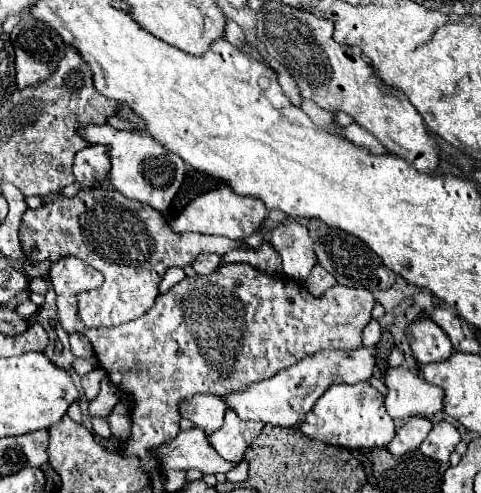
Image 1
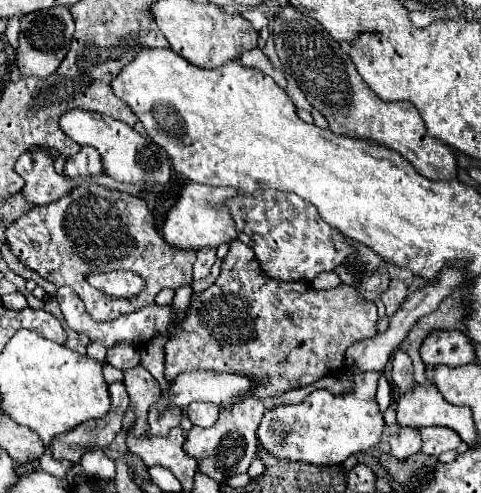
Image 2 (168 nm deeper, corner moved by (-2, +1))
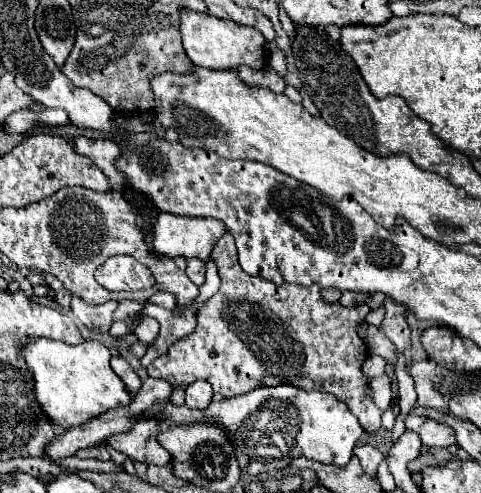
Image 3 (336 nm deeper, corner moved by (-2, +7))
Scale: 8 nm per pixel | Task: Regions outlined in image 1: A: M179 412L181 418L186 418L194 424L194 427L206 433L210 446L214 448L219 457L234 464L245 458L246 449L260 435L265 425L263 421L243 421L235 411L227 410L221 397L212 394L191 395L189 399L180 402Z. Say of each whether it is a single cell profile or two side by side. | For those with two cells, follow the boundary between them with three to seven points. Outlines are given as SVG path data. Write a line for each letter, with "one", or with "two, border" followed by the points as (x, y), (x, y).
A: two, border (226, 409), (222, 424), (207, 436)

